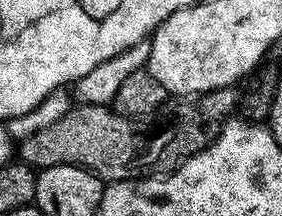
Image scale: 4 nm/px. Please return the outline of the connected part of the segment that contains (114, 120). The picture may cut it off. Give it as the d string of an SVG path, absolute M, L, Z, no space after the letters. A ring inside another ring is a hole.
M233 88L218 89L215 93L204 93L193 99L182 99L177 103L167 104L166 108L153 118L154 126L151 129L146 126L149 124L145 120L120 117L110 107L78 105L59 122L23 140L20 145L20 157L35 171L61 165L75 165L88 170L89 173L95 173L103 183L161 179L175 173L188 159L203 153L221 135L223 125L235 116L240 105L239 94L234 92Z

